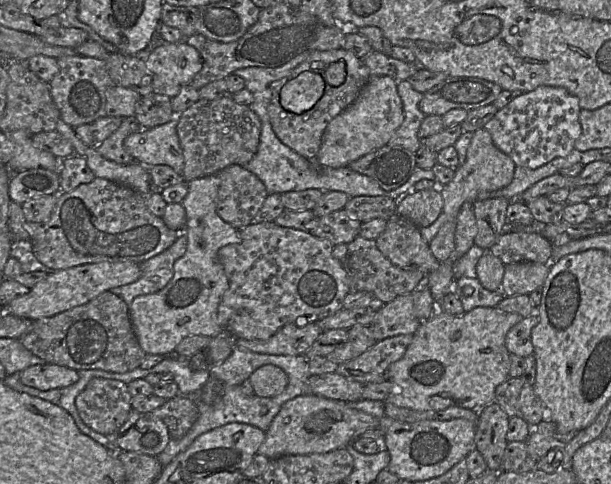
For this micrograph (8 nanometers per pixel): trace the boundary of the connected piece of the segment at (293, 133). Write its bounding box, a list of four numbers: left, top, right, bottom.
[268,48,371,161]

